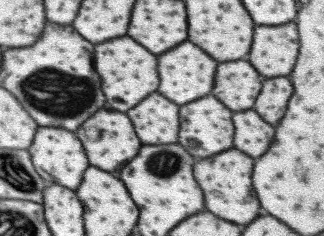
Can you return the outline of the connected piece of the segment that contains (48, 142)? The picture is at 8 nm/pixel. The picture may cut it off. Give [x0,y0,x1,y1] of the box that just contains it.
[29,128,89,190]

